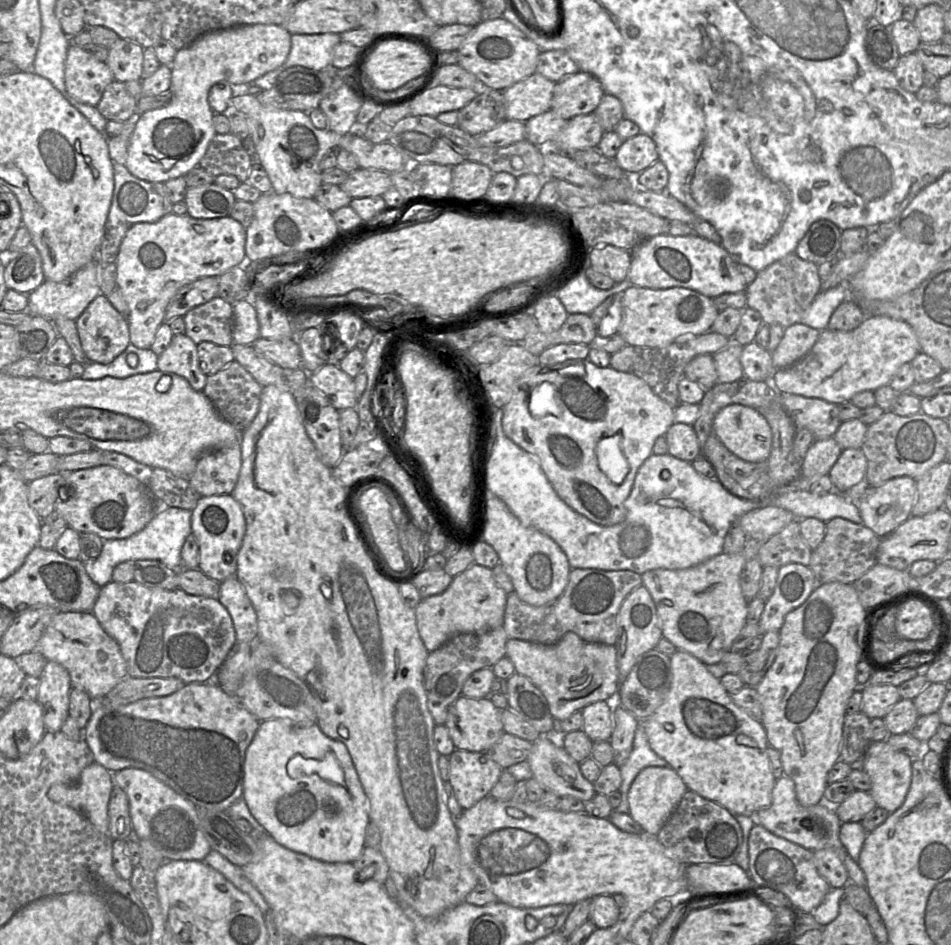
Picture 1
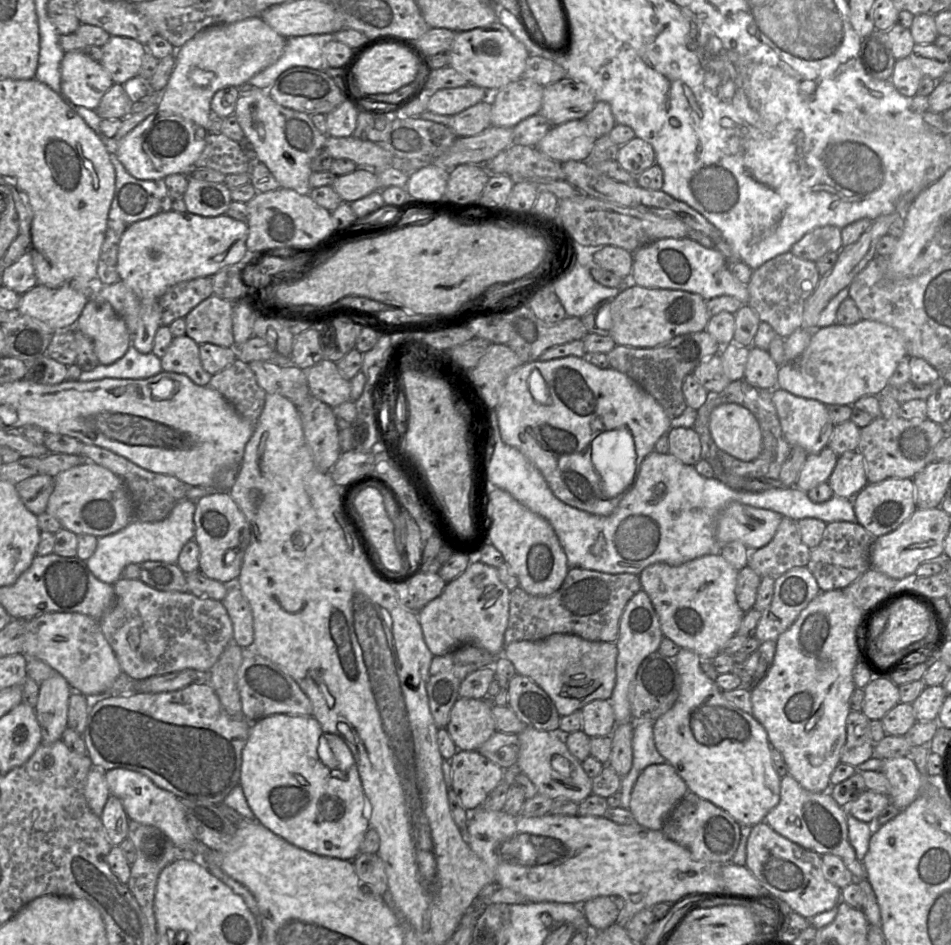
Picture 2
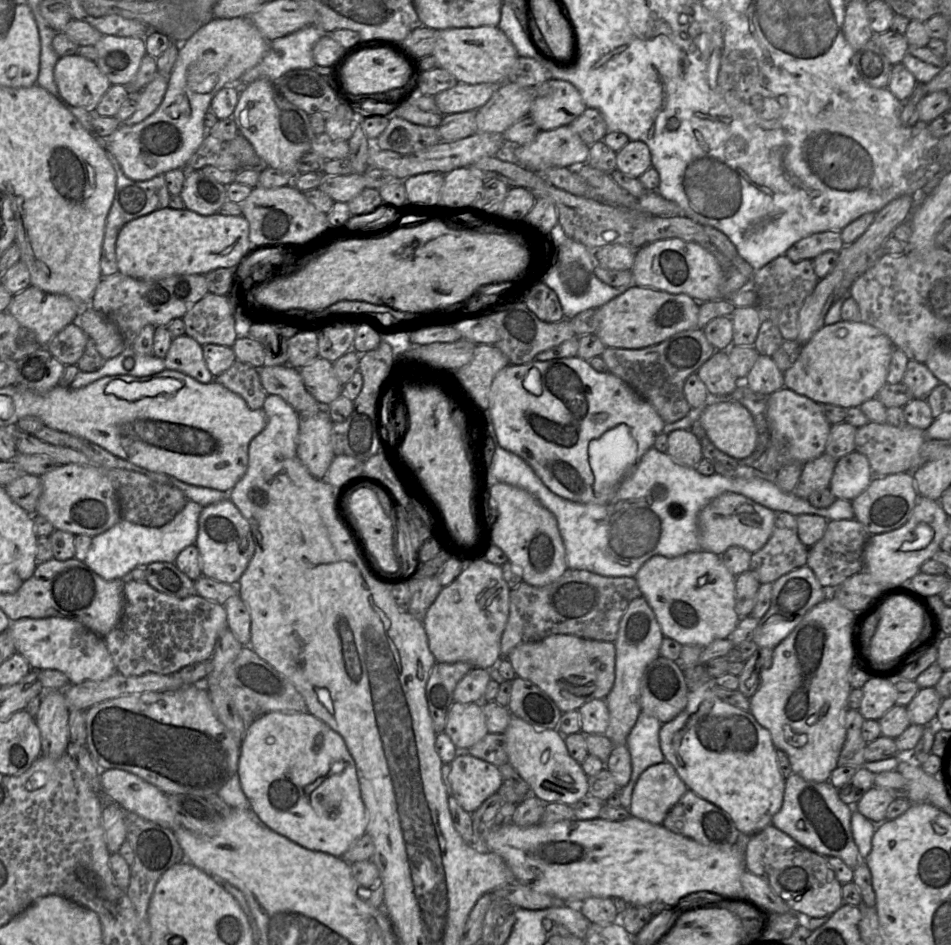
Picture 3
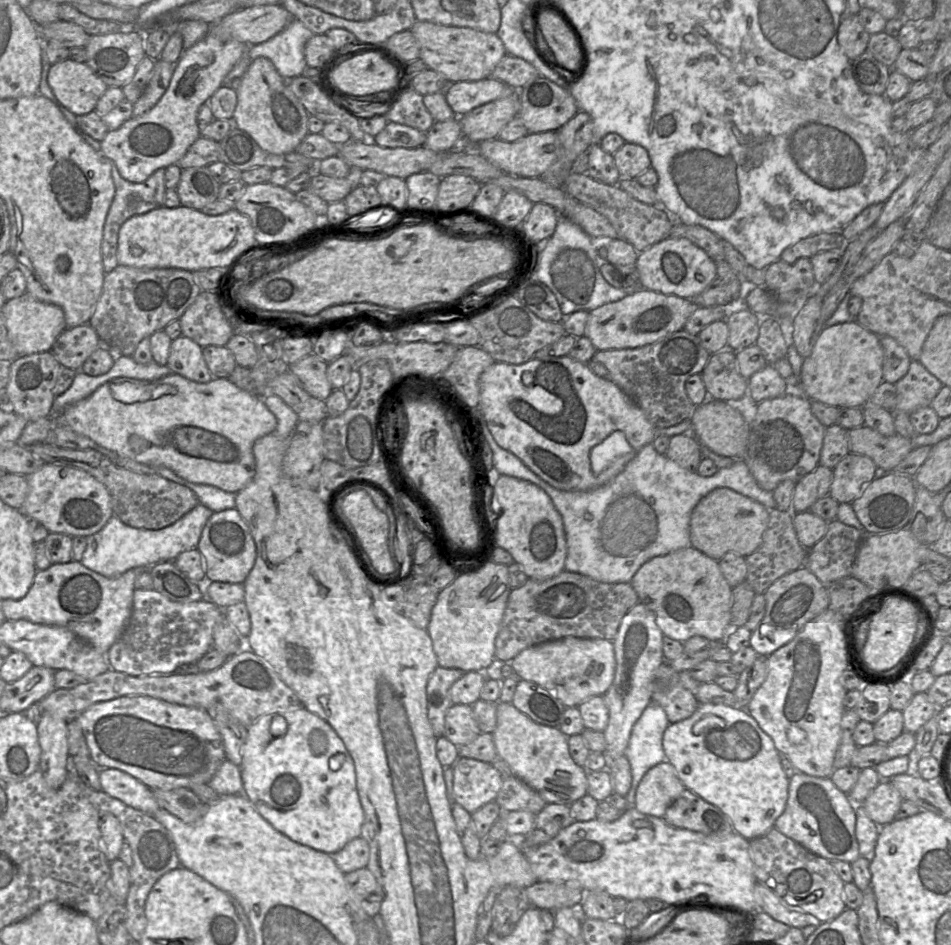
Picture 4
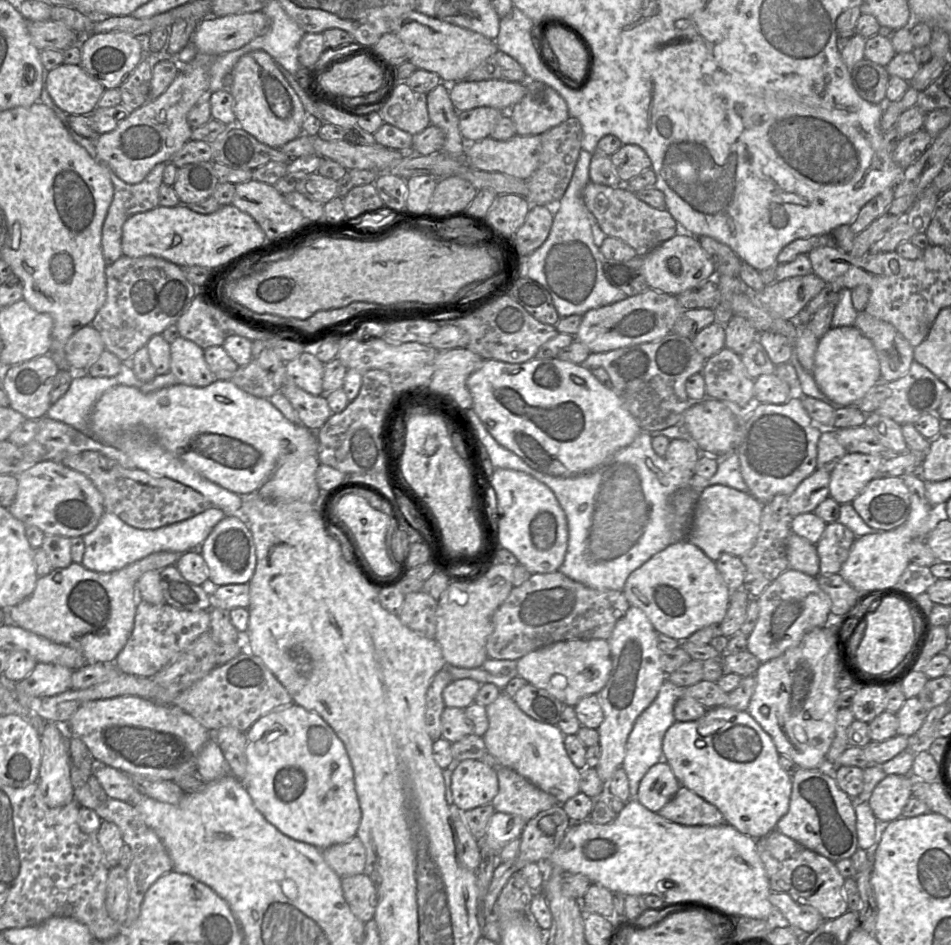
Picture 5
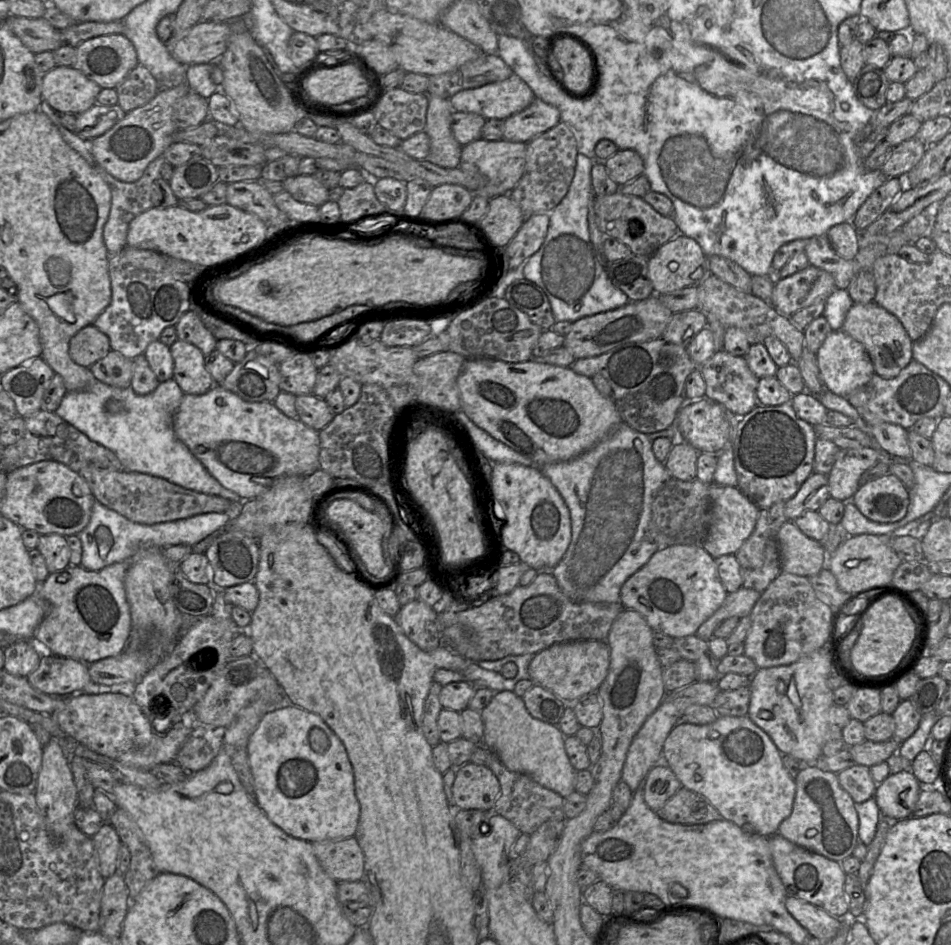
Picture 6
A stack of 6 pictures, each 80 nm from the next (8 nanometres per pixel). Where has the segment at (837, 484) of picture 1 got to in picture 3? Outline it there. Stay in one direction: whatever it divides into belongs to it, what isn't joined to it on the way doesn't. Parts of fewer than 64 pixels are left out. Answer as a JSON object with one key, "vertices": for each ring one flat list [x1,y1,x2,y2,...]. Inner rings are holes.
{"vertices":[[853,451,836,461,829,489,836,499,852,501,869,486,873,477,867,457]]}

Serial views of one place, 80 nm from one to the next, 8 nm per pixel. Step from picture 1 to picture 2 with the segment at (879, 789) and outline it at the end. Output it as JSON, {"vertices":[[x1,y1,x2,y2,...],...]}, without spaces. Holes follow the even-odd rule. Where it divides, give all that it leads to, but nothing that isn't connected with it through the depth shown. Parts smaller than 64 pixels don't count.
{"vertices":[[911,756,882,759,880,771,891,785,890,803,899,810,907,808,921,793,922,775]]}

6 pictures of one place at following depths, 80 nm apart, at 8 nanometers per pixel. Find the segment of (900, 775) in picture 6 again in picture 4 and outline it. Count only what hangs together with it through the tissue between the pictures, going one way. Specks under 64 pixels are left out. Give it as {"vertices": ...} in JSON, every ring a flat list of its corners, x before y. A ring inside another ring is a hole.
{"vertices":[[881,780,864,800,863,807,877,825,886,825,896,819,903,800,899,791,888,780]]}

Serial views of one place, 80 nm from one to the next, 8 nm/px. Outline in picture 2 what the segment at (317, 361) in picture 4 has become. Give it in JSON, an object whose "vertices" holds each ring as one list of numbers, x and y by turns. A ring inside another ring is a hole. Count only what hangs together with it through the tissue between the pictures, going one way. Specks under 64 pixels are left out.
{"vertices":[[322,359,306,370,310,394,334,408,351,400,351,383,338,370,336,362]]}

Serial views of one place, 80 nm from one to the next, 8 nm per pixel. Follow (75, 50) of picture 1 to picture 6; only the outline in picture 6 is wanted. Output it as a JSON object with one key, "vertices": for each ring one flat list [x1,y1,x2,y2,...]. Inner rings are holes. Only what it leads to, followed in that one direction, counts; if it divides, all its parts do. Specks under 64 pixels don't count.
{"vertices":[[56,66,42,78,41,97,56,112,80,114,97,103,102,88,71,66]]}

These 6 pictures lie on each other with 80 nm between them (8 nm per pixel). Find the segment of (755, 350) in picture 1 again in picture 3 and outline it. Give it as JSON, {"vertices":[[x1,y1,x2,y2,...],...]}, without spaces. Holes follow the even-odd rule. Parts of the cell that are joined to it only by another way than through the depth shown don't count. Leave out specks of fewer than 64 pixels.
{"vertices":[[760,354,743,382,754,393,763,396,784,387,783,372,771,357]]}

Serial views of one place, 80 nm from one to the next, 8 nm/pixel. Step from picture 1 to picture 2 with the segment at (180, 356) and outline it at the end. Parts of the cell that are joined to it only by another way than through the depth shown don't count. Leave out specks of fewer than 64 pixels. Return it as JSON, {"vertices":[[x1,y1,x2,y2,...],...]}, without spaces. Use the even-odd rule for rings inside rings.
{"vertices":[[187,335,173,337,160,359,162,371,184,374,199,386,209,386,211,375,202,366,199,345]]}

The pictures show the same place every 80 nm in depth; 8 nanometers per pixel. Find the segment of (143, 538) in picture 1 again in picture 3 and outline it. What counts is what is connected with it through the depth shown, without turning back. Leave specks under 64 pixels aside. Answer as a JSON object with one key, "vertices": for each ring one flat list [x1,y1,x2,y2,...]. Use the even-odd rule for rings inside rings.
{"vertices":[[188,500,185,507,161,527,142,526,121,518,107,531,92,537,91,546,83,562,104,580,127,579,136,567,145,567,153,562,175,563,184,548,195,545,202,509,200,504]]}

